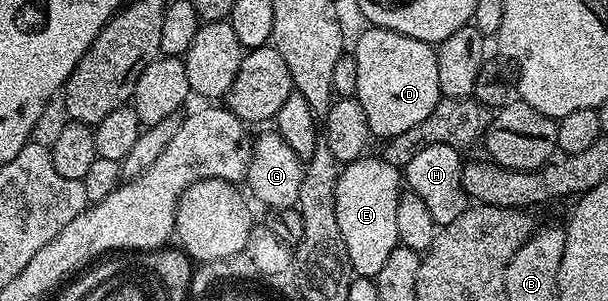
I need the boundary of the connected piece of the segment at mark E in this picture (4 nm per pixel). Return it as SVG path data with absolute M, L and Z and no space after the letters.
M362 157L344 164L337 172L335 185L335 218L339 221L339 233L347 245L347 257L354 272L361 277L375 277L387 257L397 246L395 213L403 190L402 172L383 158Z

